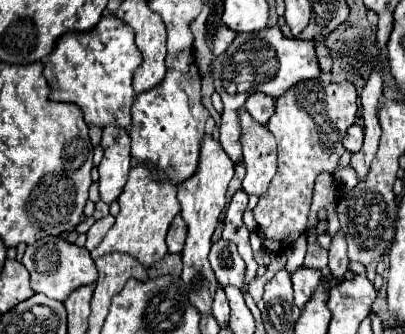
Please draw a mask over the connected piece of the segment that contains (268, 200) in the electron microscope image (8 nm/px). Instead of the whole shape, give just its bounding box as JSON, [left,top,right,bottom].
[255,78,359,252]

